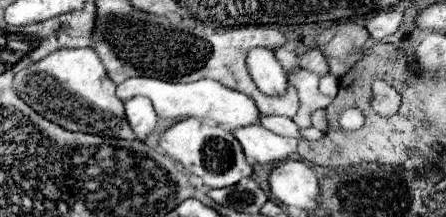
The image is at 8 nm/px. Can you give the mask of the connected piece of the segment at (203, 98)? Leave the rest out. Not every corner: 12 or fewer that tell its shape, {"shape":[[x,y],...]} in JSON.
{"shape":[[135,77],[117,97],[149,97],[159,117],[235,131],[261,121],[249,95],[215,79]]}

